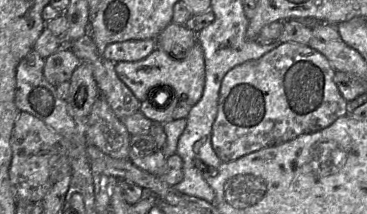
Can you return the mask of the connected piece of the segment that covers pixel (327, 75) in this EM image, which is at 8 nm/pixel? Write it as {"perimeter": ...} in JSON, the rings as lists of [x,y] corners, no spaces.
{"perimeter":[[[295,42],[281,43],[259,59],[234,67],[221,82],[217,116],[212,126],[213,150],[222,162],[231,162],[262,148],[322,130],[337,118],[349,114],[349,102],[340,93],[334,75],[334,68],[323,54]]]}

